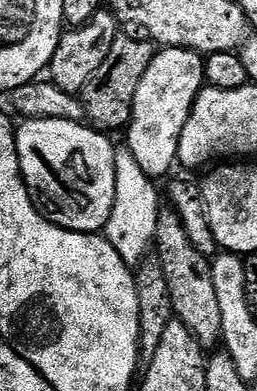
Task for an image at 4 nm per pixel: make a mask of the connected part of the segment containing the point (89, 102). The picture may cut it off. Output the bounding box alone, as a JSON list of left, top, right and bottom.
[83,36,155,132]

